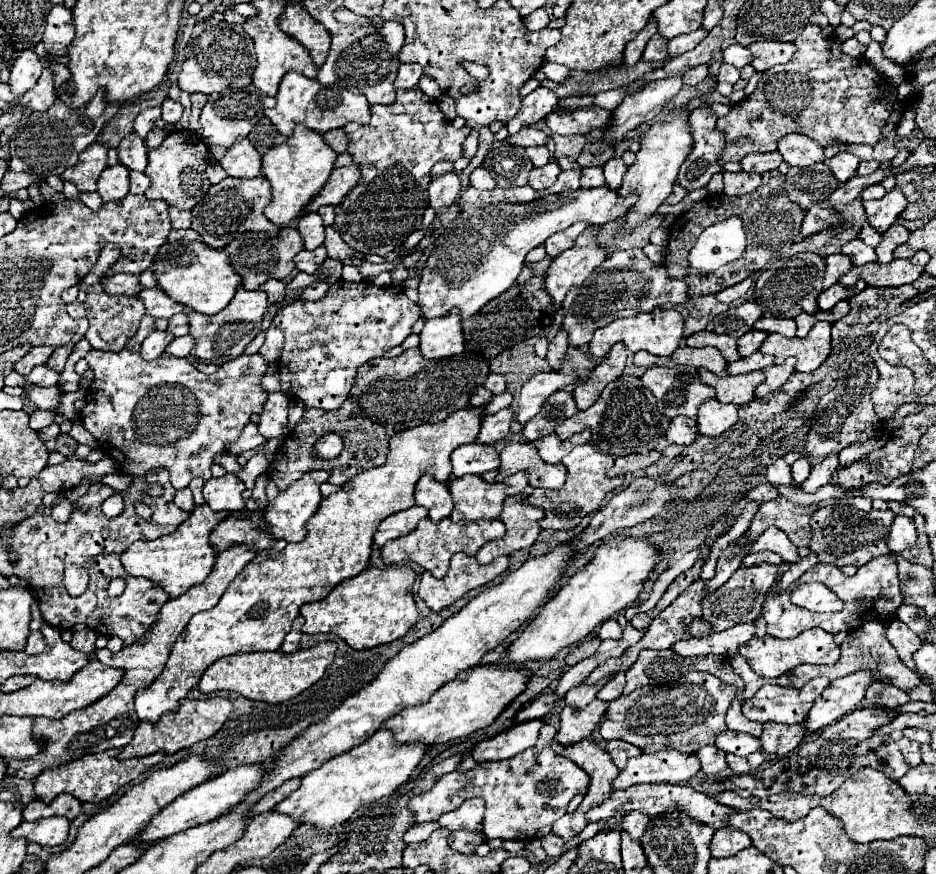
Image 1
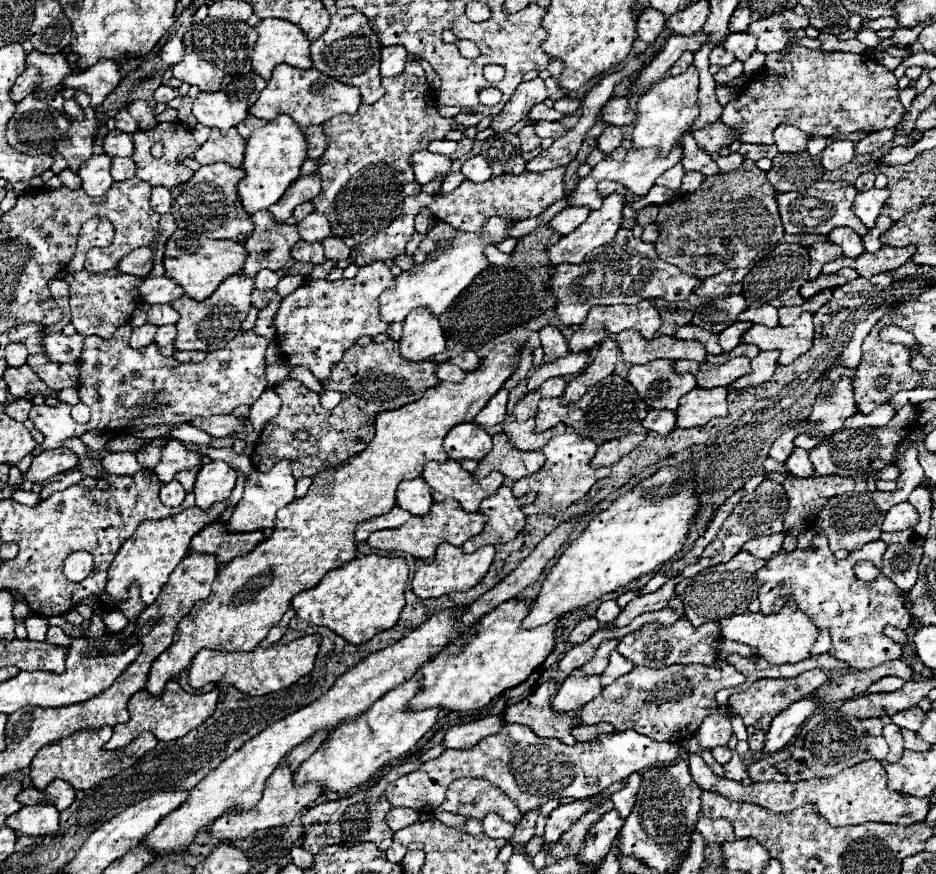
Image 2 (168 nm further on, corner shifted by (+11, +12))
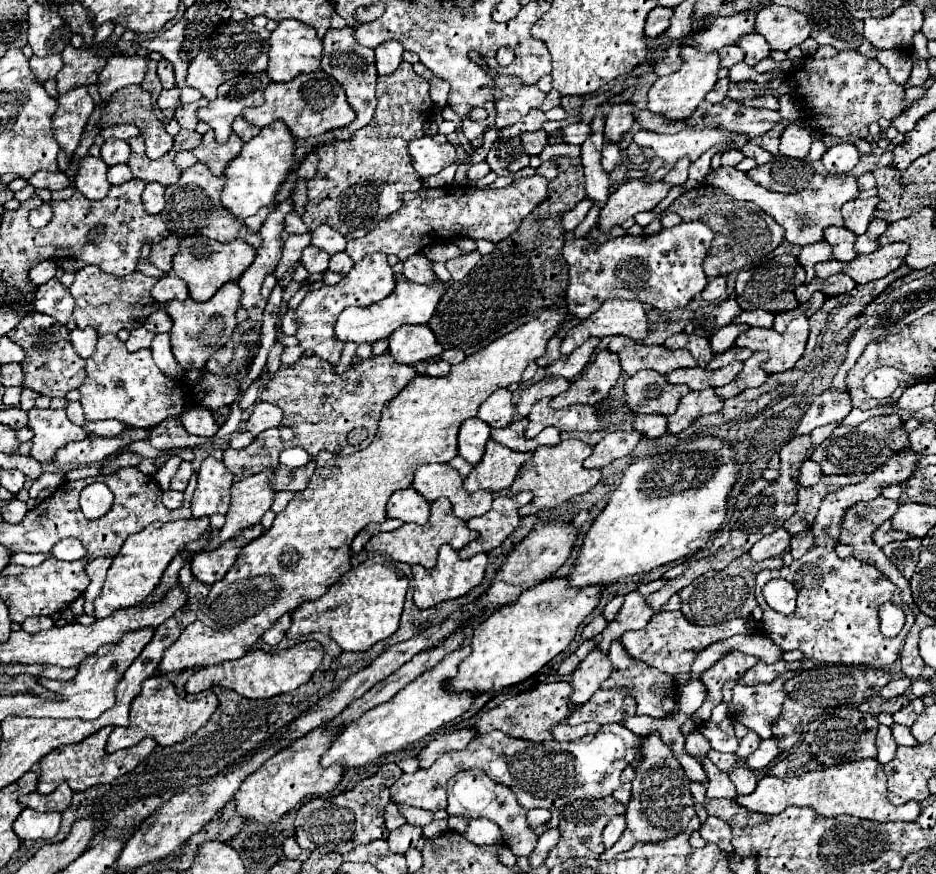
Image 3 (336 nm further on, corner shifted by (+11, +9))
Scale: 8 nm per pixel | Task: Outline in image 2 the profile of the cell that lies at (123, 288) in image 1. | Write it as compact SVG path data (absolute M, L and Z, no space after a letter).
M148 246L148 248L138 248L134 252L130 252L128 256L124 256L124 260L120 260L118 268L126 274L136 274L136 276L142 276L146 278L150 274L154 266L154 250Z

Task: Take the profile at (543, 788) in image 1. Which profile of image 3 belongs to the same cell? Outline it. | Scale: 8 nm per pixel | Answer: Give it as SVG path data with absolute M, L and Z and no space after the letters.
M604 725L596 735L588 735L576 741L526 741L512 739L500 731L490 731L488 735L478 735L466 749L444 753L430 769L418 769L408 775L402 773L390 787L390 797L398 805L420 807L428 811L446 809L446 783L460 771L480 769L494 783L508 785L518 803L524 809L560 809L576 799L604 799L620 787L620 775L624 767L640 761L640 737L632 735L624 725Z

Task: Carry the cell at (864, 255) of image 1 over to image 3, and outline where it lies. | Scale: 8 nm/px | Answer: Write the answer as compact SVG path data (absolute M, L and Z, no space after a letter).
M828 227L824 231L824 239L834 247L834 259L838 261L852 261L856 259L856 235L852 231L848 231L846 227Z

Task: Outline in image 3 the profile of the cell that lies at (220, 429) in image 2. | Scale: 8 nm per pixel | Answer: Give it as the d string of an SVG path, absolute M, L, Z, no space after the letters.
M190 405L184 413L182 413L182 425L188 433L192 435L202 435L202 437L212 437L220 425L214 421L212 413L206 409L206 407L200 407L200 405Z

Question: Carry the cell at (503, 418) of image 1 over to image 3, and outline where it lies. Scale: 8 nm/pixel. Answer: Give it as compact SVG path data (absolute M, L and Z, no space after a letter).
M498 389L490 399L486 399L478 411L478 419L488 423L492 429L506 427L514 419L516 411L512 407L512 393L508 389Z

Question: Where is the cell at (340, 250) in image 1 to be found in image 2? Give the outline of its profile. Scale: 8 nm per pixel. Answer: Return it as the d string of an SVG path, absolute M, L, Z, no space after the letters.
M328 238L328 240L324 240L322 246L324 246L324 252L326 252L326 258L334 260L334 262L346 260L352 252L340 238Z

